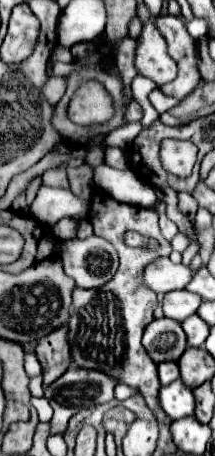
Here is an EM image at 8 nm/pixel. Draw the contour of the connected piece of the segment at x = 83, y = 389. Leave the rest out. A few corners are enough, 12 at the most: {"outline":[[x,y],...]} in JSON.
{"outline":[[70,367],[46,387],[52,435],[72,415],[114,399],[118,381],[96,369]]}

